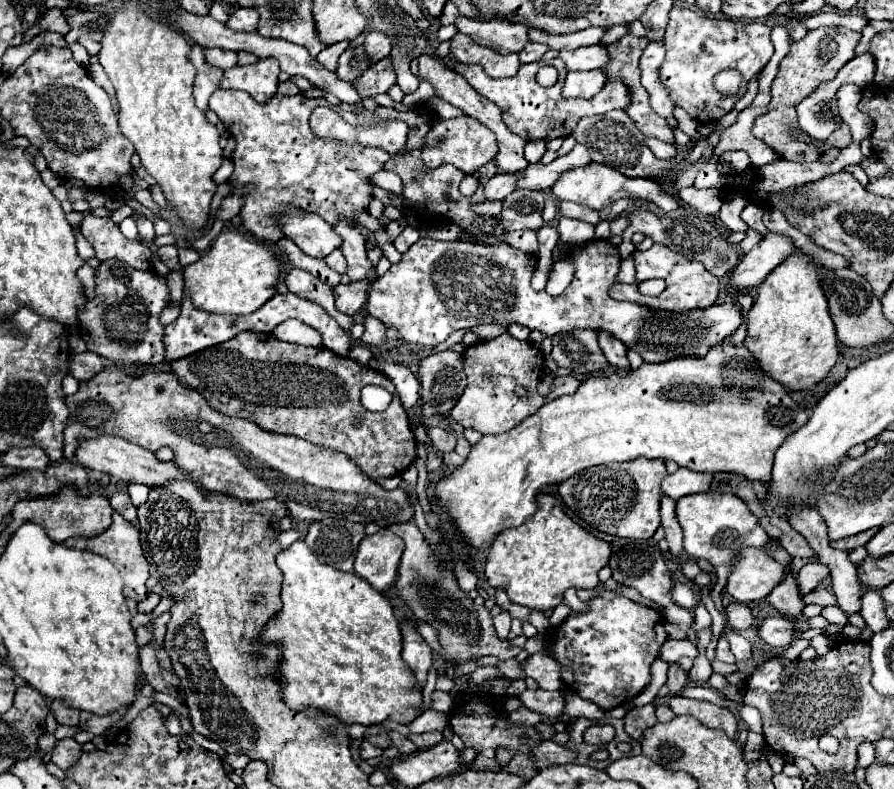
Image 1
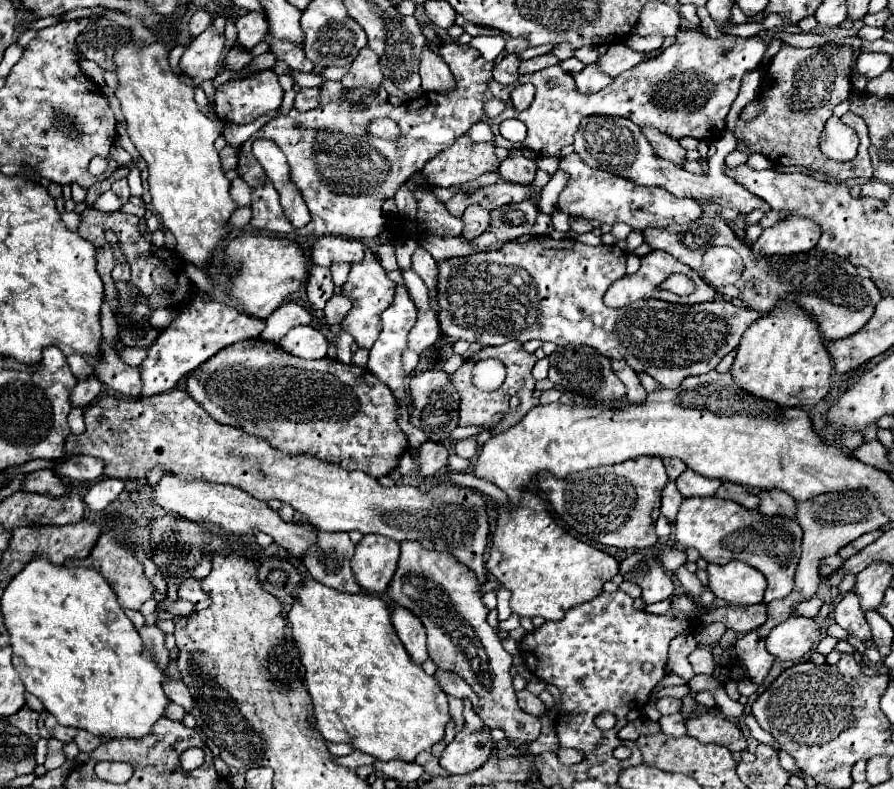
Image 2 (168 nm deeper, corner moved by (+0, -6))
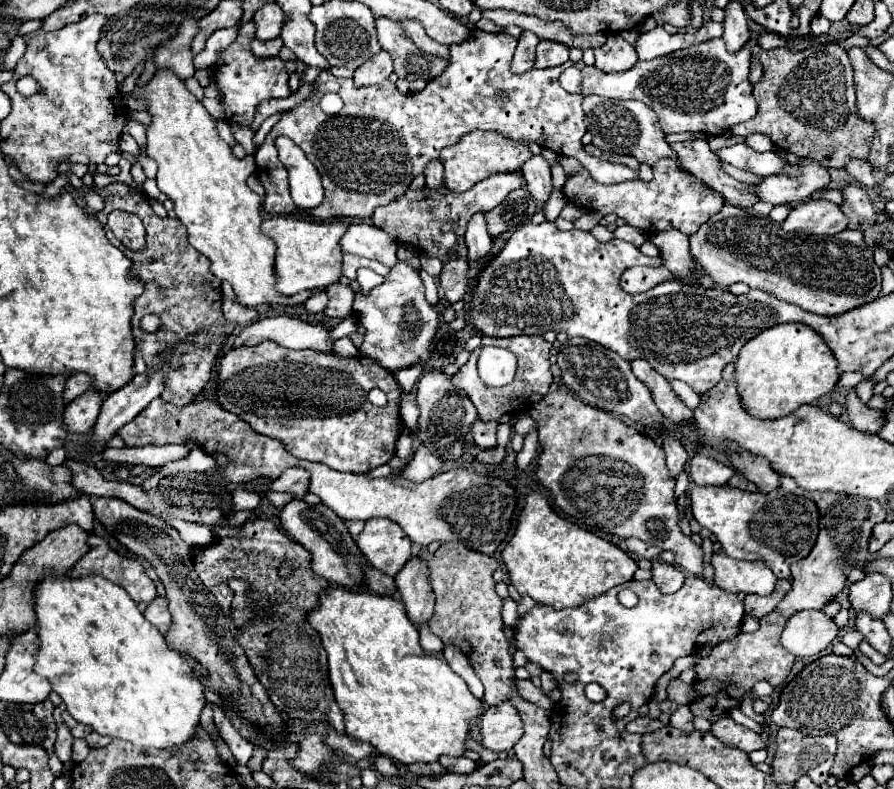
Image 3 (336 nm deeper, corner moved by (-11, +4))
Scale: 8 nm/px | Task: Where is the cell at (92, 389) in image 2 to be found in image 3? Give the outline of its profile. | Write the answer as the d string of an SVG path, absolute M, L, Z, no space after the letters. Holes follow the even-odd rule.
M89 389L85 395L81 395L75 401L71 401L65 407L65 415L63 415L65 431L77 433L77 435L87 433L97 421L97 415L99 415L99 409L101 409L101 401L103 401L103 397L95 389Z

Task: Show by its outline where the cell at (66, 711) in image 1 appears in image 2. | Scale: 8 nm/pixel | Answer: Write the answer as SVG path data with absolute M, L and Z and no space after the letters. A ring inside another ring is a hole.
M48 715L48 717L46 717L46 729L50 731L50 737L54 737L54 739L58 739L58 741L64 741L64 743L70 743L70 741L74 739L76 731L78 731L78 729L74 729L74 727L64 727L64 725L60 725L54 715Z

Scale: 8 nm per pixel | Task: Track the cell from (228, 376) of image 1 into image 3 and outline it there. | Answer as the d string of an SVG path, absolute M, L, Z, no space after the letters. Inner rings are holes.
M263 341L255 347L231 349L219 359L217 399L223 409L247 421L257 433L283 441L285 449L297 459L325 463L337 471L367 473L379 465L385 465L395 455L395 441L401 433L397 409L399 395L401 389L395 375L365 355L343 359L337 353L293 351L273 341ZM373 387L379 387L387 395L389 403L385 407L375 407L367 399L367 393Z

